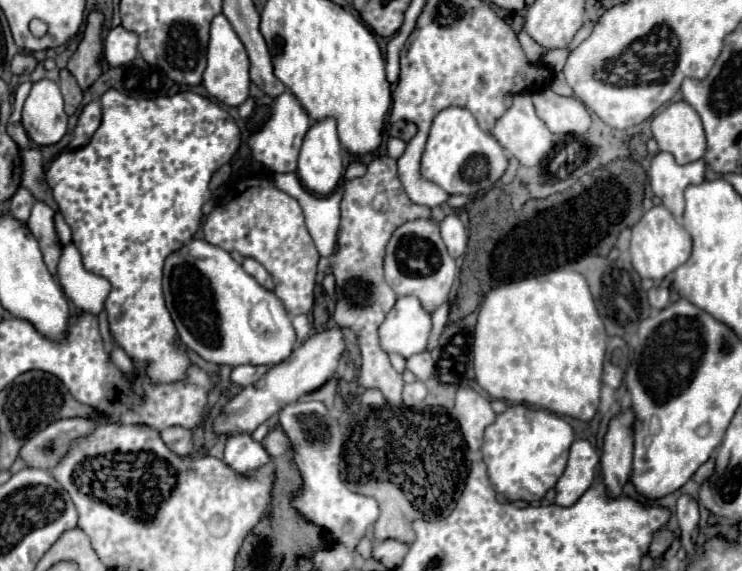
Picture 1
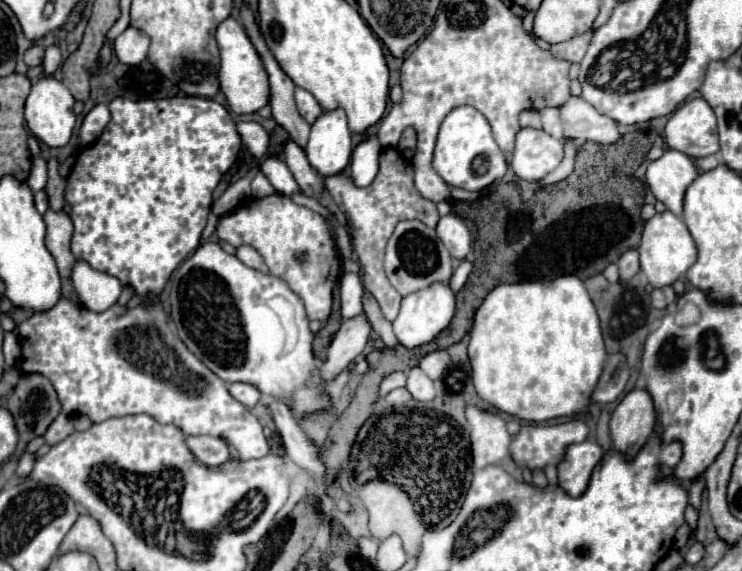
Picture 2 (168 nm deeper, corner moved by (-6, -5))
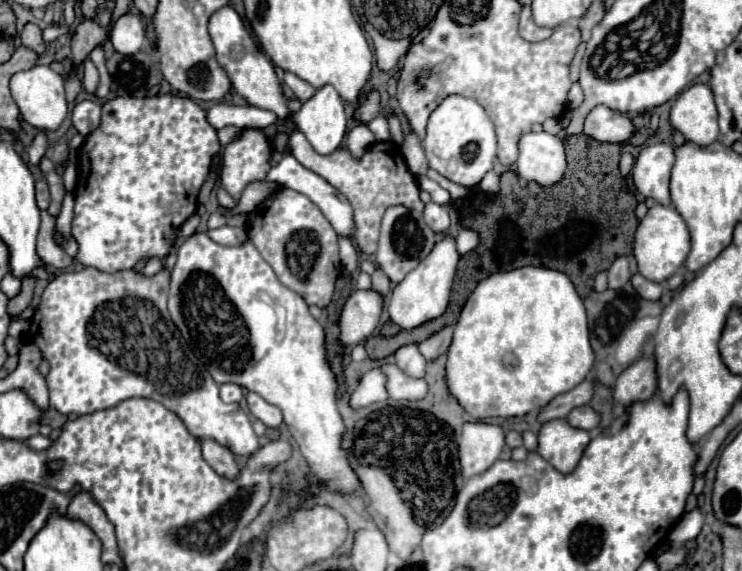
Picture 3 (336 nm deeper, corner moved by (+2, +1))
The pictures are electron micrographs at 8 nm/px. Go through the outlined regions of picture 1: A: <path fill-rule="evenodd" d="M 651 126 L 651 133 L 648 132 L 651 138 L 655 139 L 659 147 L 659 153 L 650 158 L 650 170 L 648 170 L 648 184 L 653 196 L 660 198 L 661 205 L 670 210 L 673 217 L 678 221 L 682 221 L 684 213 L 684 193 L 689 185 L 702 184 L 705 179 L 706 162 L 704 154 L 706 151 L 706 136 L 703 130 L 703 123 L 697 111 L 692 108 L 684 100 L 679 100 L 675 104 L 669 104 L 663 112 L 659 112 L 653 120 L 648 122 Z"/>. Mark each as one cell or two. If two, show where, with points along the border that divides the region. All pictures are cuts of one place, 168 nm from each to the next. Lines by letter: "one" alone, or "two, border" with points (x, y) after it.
A: two, border (659, 151), (667, 151), (679, 164), (703, 159)

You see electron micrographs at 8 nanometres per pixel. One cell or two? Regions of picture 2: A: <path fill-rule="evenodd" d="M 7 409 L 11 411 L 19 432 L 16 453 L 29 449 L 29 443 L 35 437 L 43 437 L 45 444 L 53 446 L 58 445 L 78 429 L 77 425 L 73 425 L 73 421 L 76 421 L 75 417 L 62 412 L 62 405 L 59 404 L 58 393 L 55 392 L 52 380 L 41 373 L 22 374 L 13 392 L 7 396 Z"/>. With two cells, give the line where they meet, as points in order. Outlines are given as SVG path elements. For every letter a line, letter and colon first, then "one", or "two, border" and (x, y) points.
A: two, border (61, 411), (50, 422), (43, 436)

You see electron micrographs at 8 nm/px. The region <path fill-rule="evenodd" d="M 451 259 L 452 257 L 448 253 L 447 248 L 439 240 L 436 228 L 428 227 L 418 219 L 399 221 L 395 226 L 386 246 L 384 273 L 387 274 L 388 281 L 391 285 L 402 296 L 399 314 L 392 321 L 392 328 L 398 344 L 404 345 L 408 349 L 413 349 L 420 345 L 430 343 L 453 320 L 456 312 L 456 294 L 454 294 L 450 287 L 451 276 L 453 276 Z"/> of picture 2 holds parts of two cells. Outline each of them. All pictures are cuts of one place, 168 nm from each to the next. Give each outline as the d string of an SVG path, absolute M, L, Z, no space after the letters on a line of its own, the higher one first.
M418 219L399 221L389 237L384 256L384 273L401 296L407 296L428 285L450 284L453 276L452 257L439 240L436 228L428 227Z
M436 283L419 289L415 293L402 296L399 314L392 321L392 328L398 344L408 349L434 341L443 329L447 328L456 312L456 294L451 290L450 284Z

